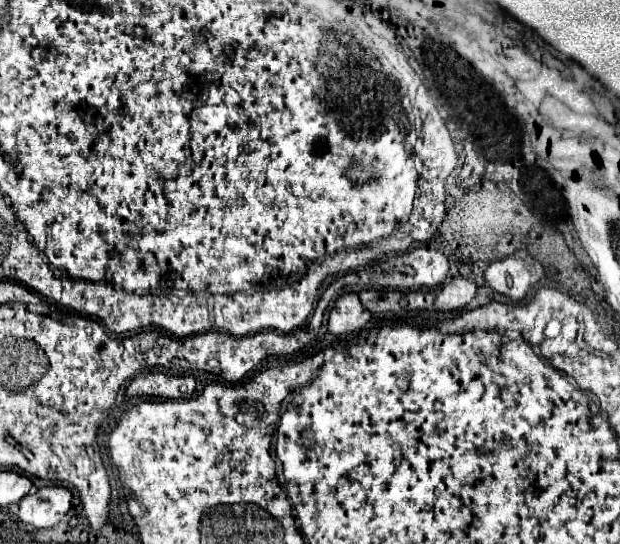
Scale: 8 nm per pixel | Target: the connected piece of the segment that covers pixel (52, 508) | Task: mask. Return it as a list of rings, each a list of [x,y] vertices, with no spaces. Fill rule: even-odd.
[[[45,486],[31,490],[19,502],[19,520],[35,528],[55,526],[71,508],[71,492],[63,486]]]

